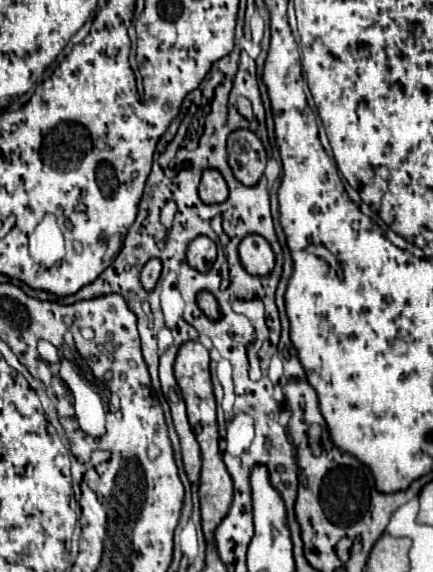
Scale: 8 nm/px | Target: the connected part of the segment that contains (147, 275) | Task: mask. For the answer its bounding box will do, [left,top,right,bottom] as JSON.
[140,259,162,291]

